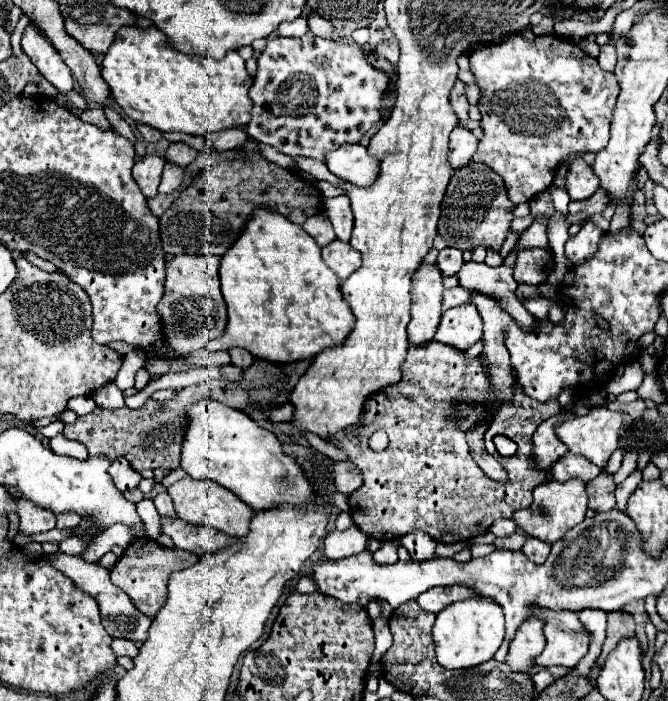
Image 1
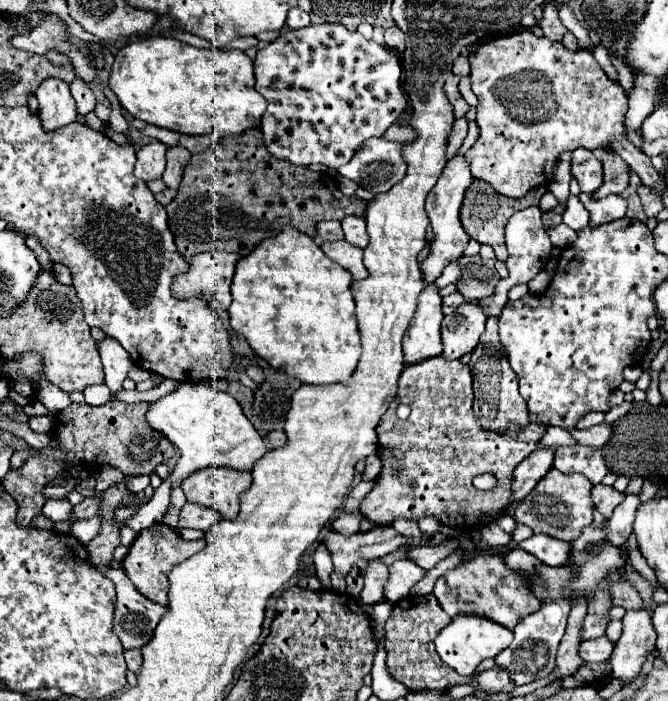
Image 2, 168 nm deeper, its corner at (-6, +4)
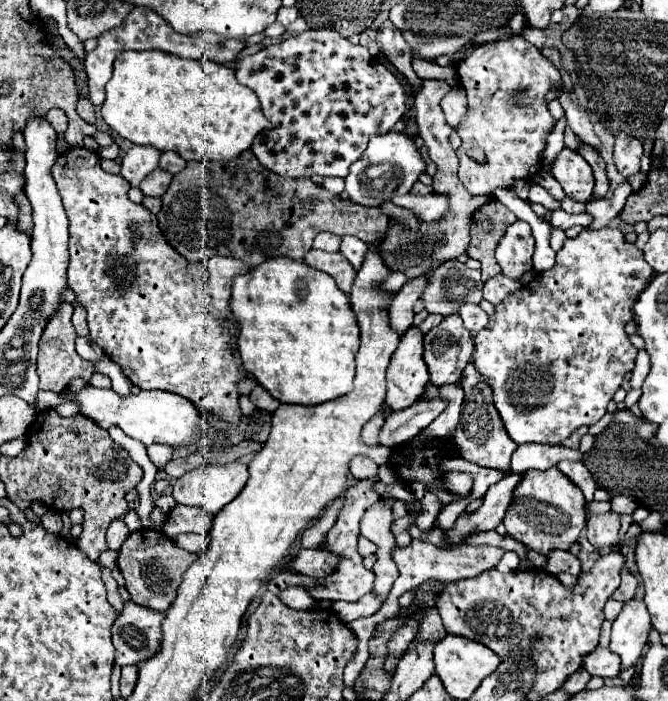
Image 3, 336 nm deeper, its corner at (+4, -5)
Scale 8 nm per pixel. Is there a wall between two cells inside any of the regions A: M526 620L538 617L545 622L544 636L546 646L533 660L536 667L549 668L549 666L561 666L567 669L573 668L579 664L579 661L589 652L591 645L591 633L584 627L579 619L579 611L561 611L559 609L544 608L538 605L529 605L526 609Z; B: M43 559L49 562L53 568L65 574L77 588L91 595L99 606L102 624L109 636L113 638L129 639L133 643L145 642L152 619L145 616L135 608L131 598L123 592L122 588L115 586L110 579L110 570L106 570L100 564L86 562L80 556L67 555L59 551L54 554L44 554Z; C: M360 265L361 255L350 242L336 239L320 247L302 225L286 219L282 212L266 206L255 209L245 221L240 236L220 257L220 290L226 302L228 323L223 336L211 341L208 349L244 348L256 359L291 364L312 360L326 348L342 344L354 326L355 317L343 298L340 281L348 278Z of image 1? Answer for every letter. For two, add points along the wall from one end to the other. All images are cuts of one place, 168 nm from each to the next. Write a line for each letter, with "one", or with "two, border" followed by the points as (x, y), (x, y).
A: one
B: one
C: two, border (322, 247), (321, 257), (323, 261), (340, 280)

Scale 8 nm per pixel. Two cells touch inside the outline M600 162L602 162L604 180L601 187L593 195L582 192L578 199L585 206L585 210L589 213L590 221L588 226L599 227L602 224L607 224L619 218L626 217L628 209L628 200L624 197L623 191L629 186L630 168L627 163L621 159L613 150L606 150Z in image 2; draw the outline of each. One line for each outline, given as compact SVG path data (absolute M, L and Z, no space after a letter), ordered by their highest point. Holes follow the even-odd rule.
M606 150L600 162L603 166L604 180L592 196L603 199L610 195L622 195L629 186L629 166L613 150Z
M582 192L578 199L589 213L588 226L599 227L626 217L628 200L623 195L610 195L603 199L596 199L592 195Z

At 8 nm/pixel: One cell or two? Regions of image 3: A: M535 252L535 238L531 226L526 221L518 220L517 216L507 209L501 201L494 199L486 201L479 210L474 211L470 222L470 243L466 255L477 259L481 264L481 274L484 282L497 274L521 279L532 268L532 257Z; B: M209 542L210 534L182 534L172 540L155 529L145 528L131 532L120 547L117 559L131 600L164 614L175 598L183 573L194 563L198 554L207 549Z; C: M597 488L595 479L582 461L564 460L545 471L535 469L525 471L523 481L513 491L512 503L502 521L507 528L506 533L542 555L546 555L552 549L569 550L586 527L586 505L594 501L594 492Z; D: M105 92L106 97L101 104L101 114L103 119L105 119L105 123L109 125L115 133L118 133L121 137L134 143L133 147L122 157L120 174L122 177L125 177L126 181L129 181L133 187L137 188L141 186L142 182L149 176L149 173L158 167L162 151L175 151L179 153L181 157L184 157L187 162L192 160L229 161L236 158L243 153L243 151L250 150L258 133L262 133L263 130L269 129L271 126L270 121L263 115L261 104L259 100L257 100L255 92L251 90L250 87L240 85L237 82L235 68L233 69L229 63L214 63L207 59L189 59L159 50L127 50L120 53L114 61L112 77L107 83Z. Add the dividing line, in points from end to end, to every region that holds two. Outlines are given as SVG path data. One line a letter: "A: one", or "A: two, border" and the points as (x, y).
A: two, border (517, 220), (514, 220), (505, 229), (494, 250), (496, 262), (502, 273)
B: two, border (174, 540), (181, 548), (197, 554)
C: two, border (556, 466), (582, 492), (587, 502)
D: two, border (134, 144), (150, 144), (160, 152)

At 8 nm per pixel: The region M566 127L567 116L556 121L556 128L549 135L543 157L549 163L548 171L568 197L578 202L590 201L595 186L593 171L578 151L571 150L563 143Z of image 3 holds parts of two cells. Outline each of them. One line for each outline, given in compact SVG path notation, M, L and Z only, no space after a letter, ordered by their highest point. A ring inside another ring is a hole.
M563 116L556 121L556 128L554 128L547 140L543 157L545 157L545 159L547 159L547 163L549 163L549 172L553 170L553 164L558 153L566 147L565 143L563 143L563 132L566 127L568 127L567 116Z
M567 146L563 148L558 153L550 174L557 179L564 193L571 199L578 202L592 200L595 186L593 171L578 151Z

